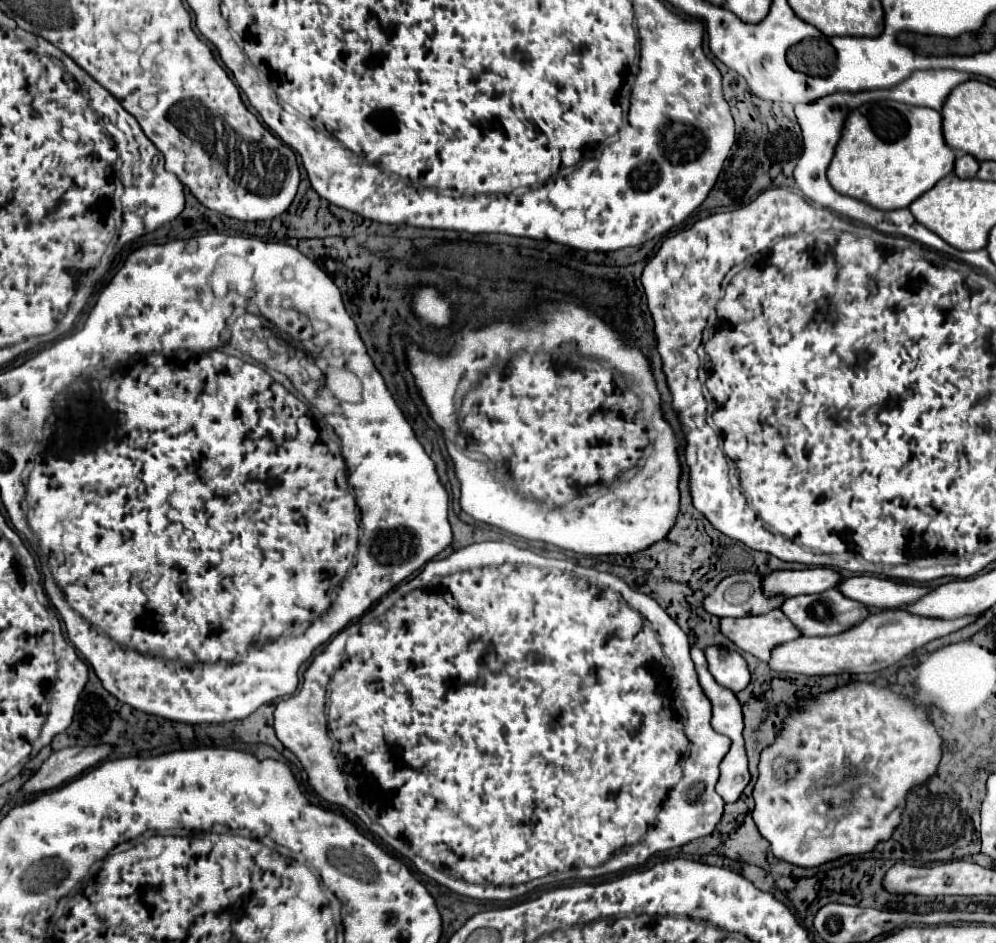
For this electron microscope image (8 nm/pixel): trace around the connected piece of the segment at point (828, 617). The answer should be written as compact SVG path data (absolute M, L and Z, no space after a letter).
M827 589L827 591L815 593L815 595L799 595L799 597L785 599L783 605L781 605L781 611L799 629L799 633L801 635L807 635L807 637L815 637L815 635L837 635L837 633L847 631L849 627L861 623L869 615L869 611L865 609L863 603L851 601L851 599L843 597L837 589Z

